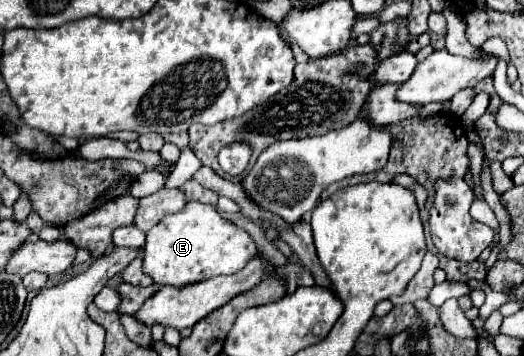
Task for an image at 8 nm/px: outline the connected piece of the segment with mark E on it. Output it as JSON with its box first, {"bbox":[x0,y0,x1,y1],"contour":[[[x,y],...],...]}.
{"bbox":[143,203,257,287],"contour":[[[187,203],[181,211],[165,215],[147,233],[143,253],[143,273],[157,285],[183,287],[193,285],[217,275],[231,275],[241,271],[247,261],[253,259],[257,247],[255,241],[243,229],[221,219],[221,215],[203,203]]]}

